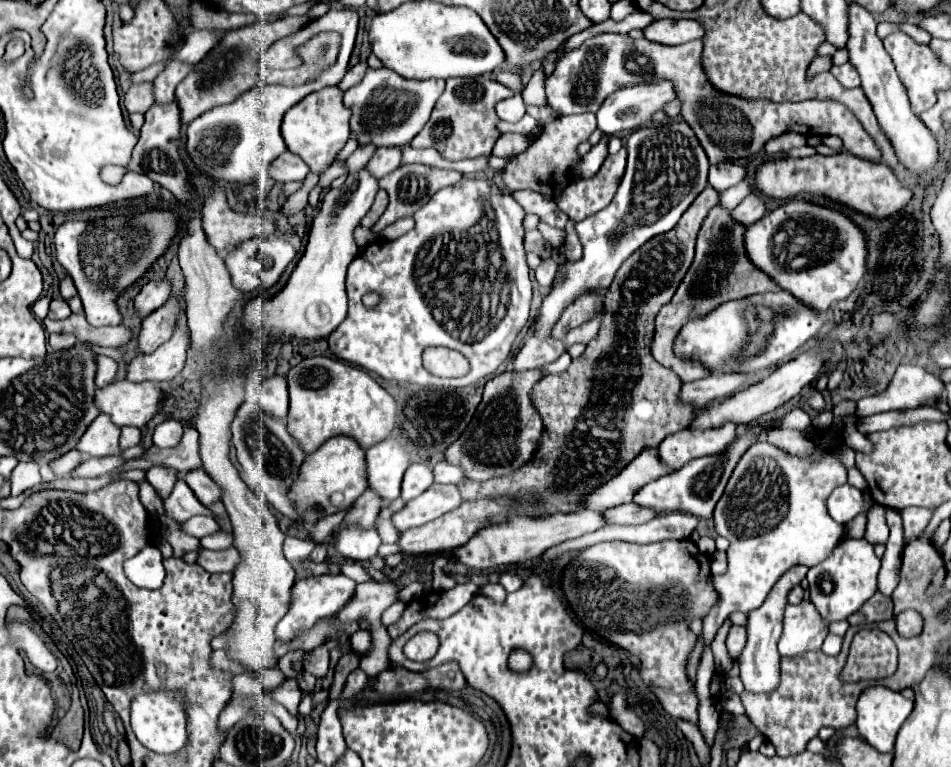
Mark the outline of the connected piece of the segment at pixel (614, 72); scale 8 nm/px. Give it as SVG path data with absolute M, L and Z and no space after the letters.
M598 34L588 38L578 50L564 54L554 72L546 78L548 90L558 90L558 114L580 114L598 112L600 104L618 88L674 80L676 96L682 100L682 118L696 132L700 144L704 146L712 164L750 158L758 154L770 138L784 132L800 132L804 136L826 136L834 134L844 140L850 154L862 156L862 160L882 162L880 148L872 136L862 128L854 114L838 102L830 100L804 100L804 102L784 102L774 104L768 100L746 100L736 96L726 96L708 84L702 64L702 42L690 40L680 46L662 46L648 40L632 40L628 34Z

